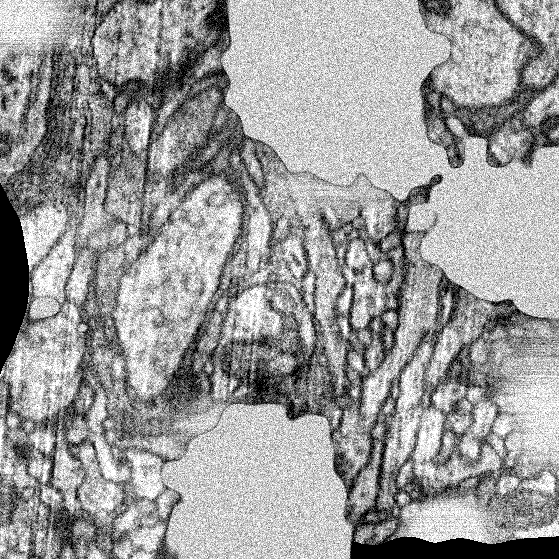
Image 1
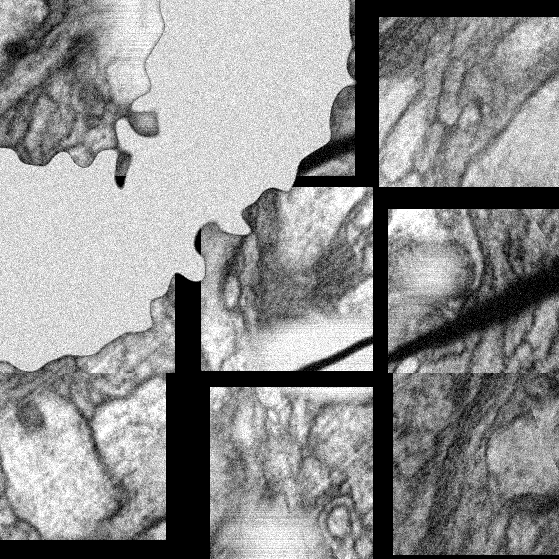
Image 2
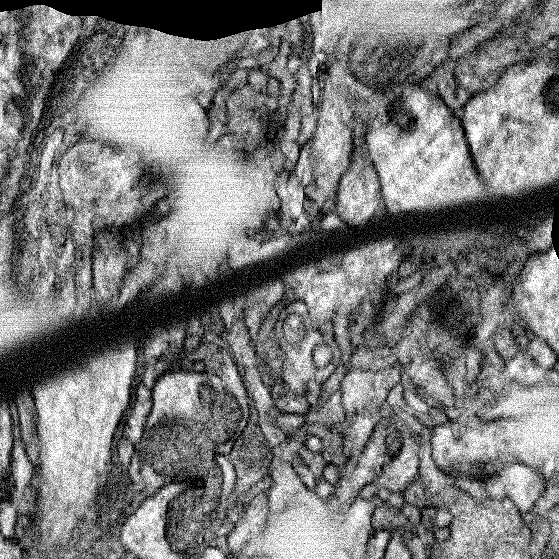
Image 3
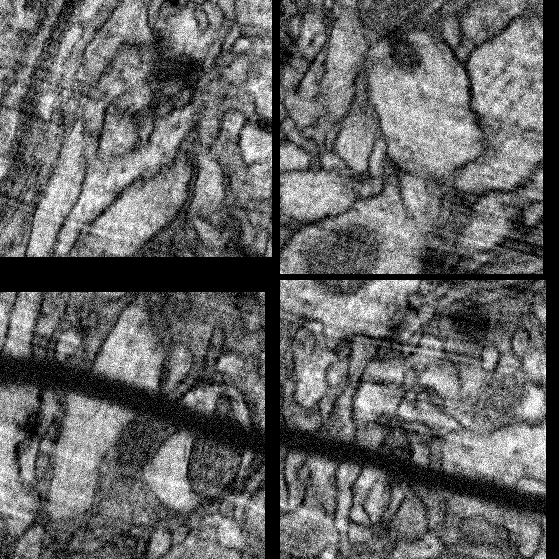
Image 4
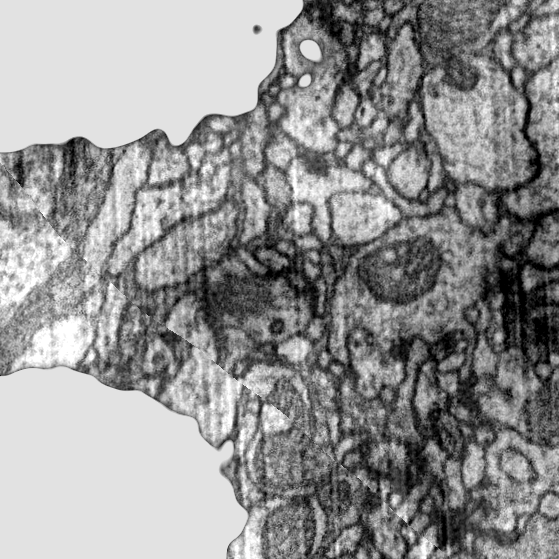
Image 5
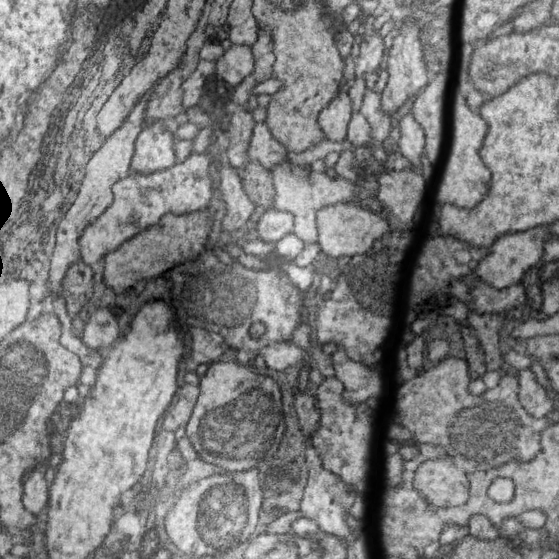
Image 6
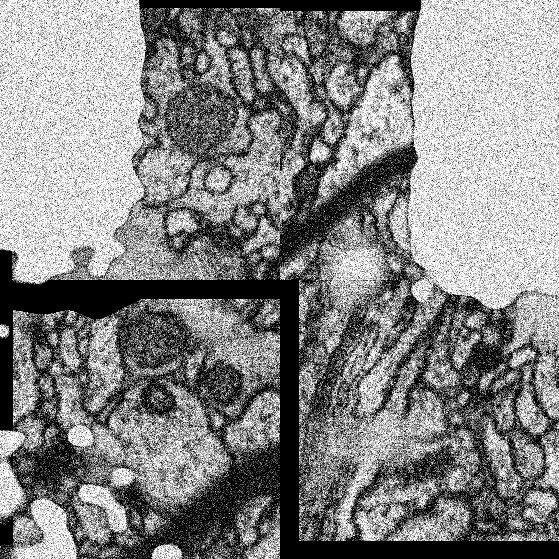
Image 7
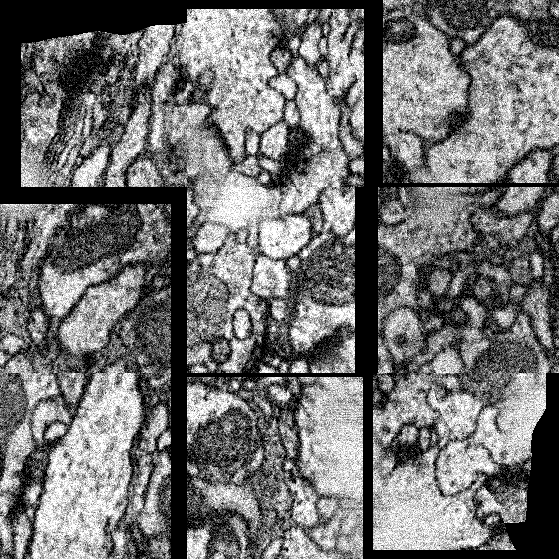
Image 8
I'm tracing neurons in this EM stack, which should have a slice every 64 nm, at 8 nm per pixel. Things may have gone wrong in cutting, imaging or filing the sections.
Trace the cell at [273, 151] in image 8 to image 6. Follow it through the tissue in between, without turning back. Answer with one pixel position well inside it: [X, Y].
[334, 121]

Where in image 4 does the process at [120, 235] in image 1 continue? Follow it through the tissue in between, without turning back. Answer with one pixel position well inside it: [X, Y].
[71, 344]

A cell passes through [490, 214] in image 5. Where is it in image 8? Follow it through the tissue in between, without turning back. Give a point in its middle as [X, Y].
[405, 147]

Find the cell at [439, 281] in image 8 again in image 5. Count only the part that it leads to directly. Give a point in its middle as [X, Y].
[485, 358]

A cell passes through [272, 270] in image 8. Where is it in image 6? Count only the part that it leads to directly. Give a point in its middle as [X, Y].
[303, 277]

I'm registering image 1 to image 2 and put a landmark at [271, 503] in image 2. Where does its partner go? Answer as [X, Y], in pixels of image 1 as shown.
[272, 227]

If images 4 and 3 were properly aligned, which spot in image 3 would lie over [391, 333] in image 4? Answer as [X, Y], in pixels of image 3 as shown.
[375, 320]

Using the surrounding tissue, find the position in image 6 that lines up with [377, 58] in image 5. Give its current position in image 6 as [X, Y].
[374, 69]

